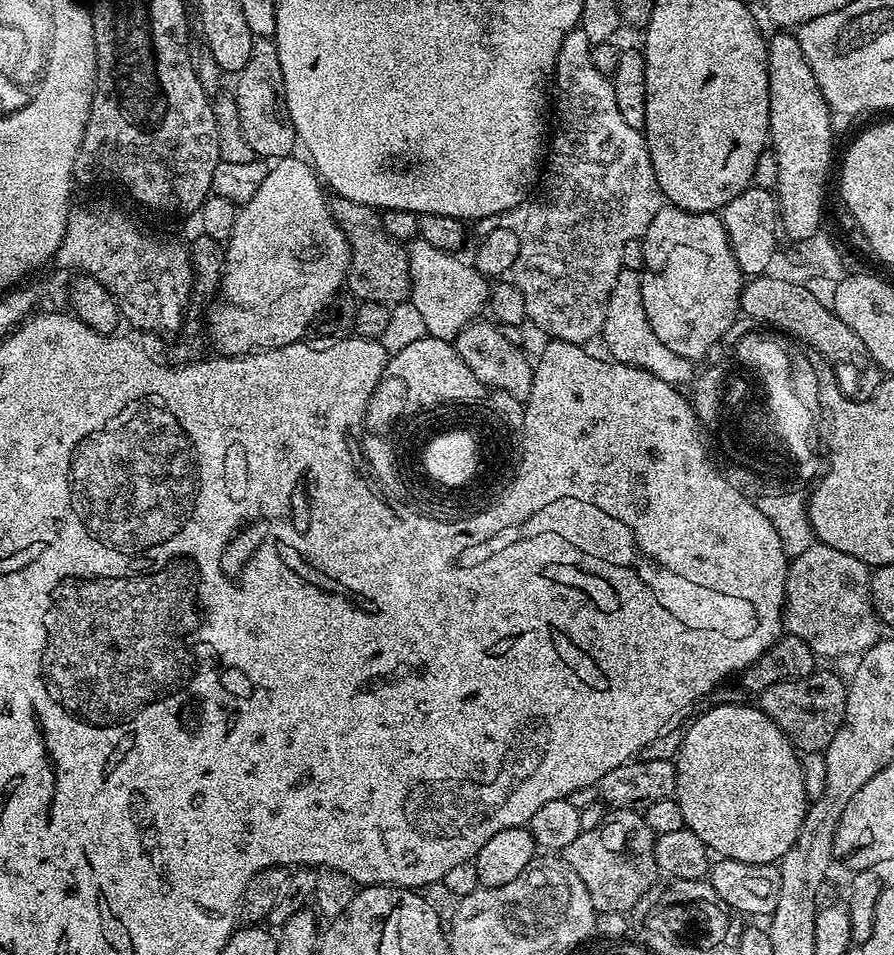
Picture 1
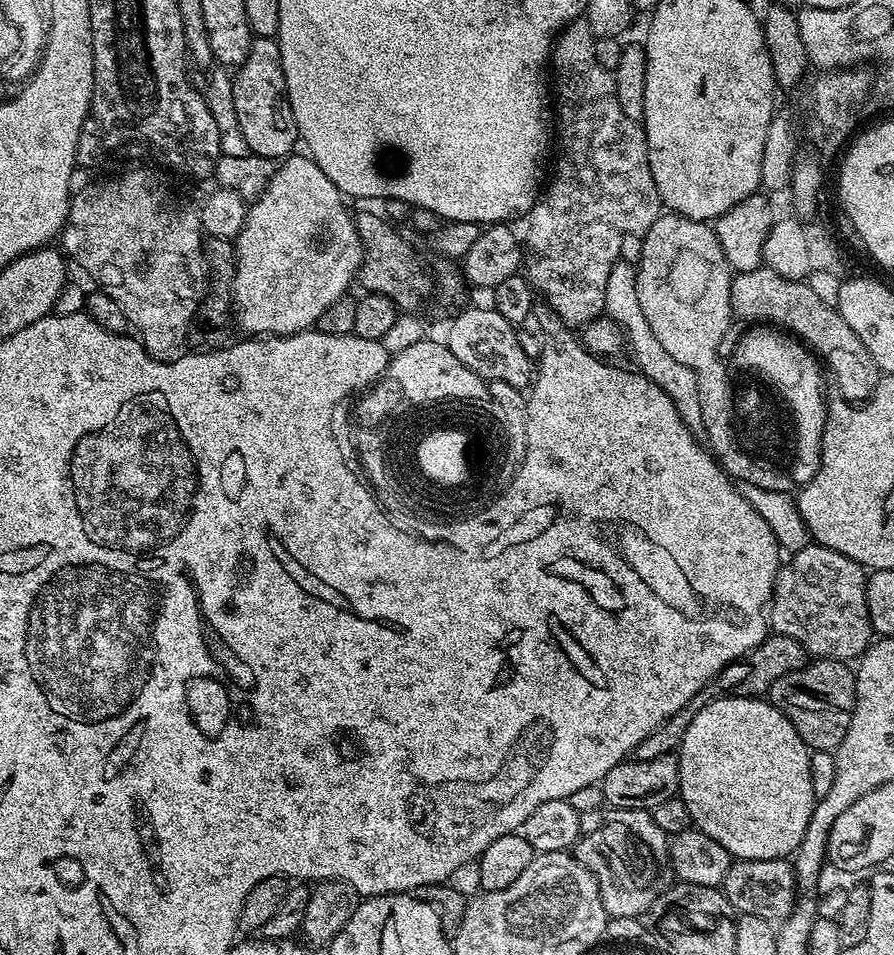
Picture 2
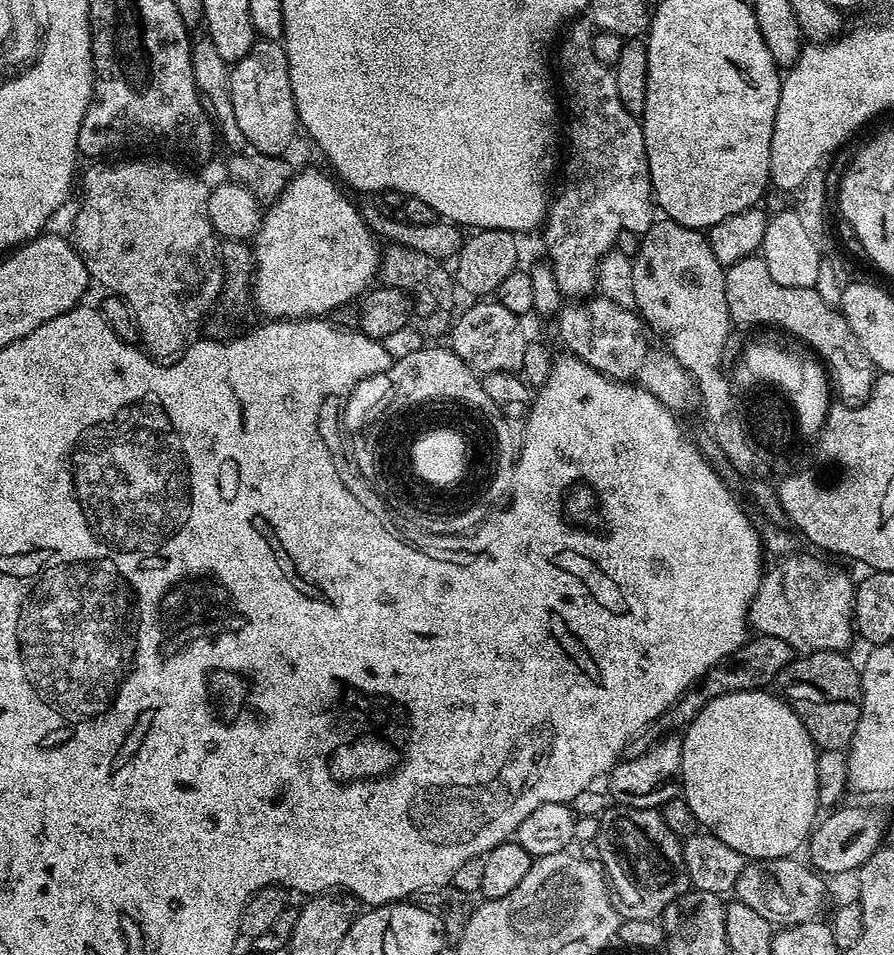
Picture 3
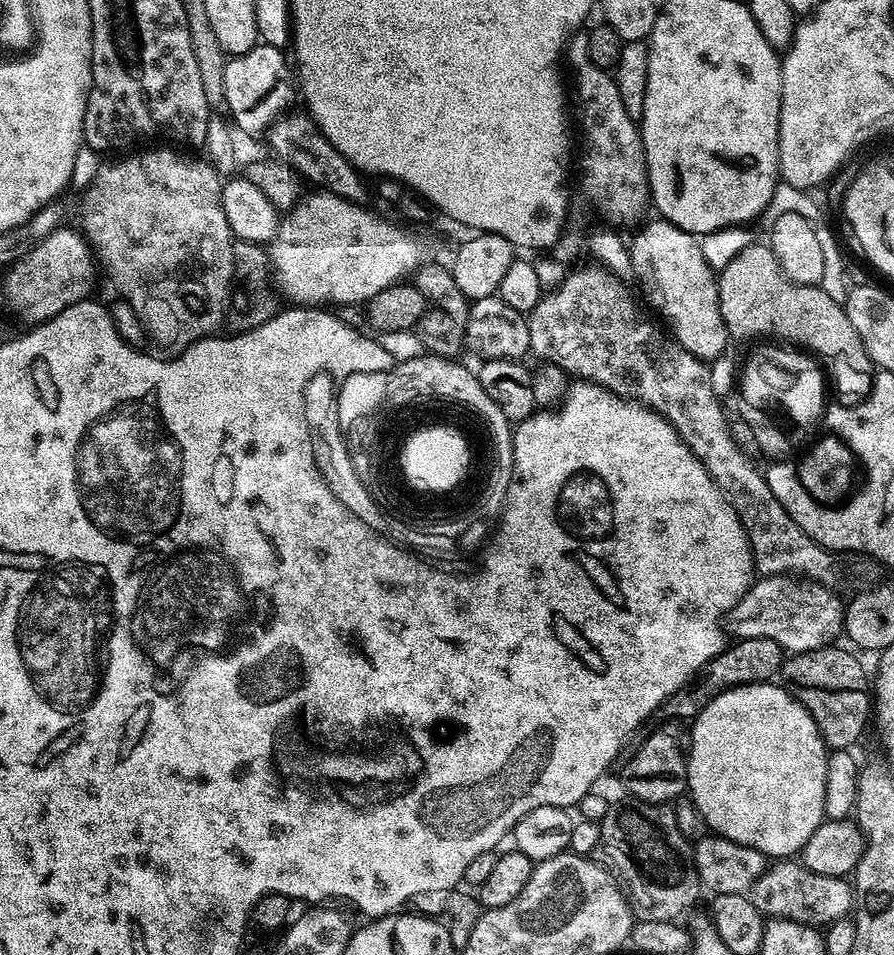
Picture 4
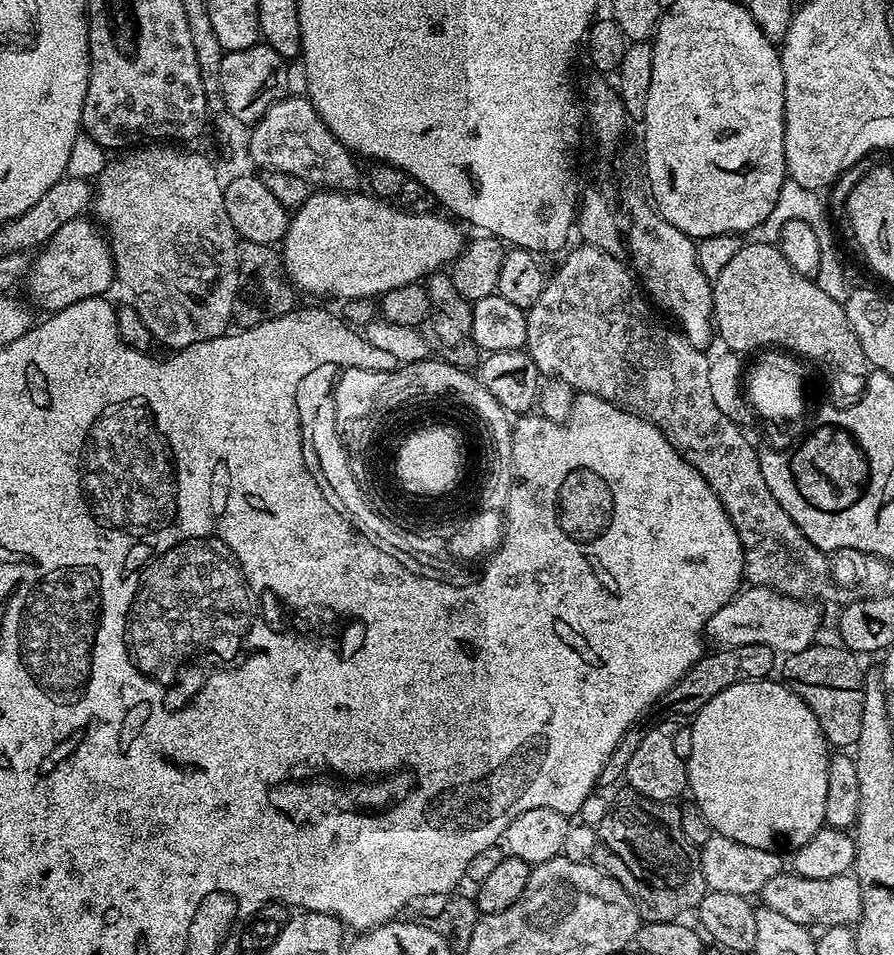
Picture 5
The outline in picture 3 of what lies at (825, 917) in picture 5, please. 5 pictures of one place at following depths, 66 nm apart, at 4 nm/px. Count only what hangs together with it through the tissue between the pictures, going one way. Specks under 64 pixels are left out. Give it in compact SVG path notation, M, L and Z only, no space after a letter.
M792 856L745 863L742 874L738 874L735 899L762 914L762 918L773 926L791 926L817 919L828 900L828 888L824 885L825 877L807 863L804 864L799 864Z

